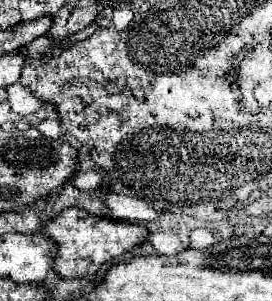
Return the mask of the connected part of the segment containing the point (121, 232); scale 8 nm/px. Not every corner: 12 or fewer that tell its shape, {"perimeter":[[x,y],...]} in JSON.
{"perimeter":[[63,209],[55,273],[93,277],[149,239],[143,225]]}

